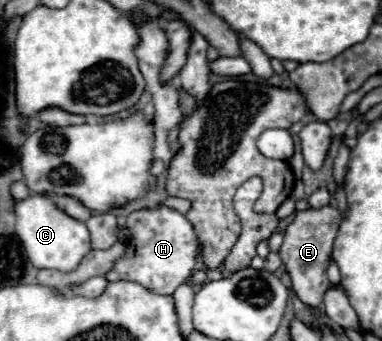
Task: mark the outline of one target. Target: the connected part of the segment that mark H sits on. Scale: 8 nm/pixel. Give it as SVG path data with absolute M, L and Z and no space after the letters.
M161 203L159 207L139 209L127 215L125 227L129 229L131 237L125 245L123 257L117 259L111 271L105 275L107 281L137 281L151 291L171 295L181 283L191 279L199 255L199 239L195 227L183 213Z

